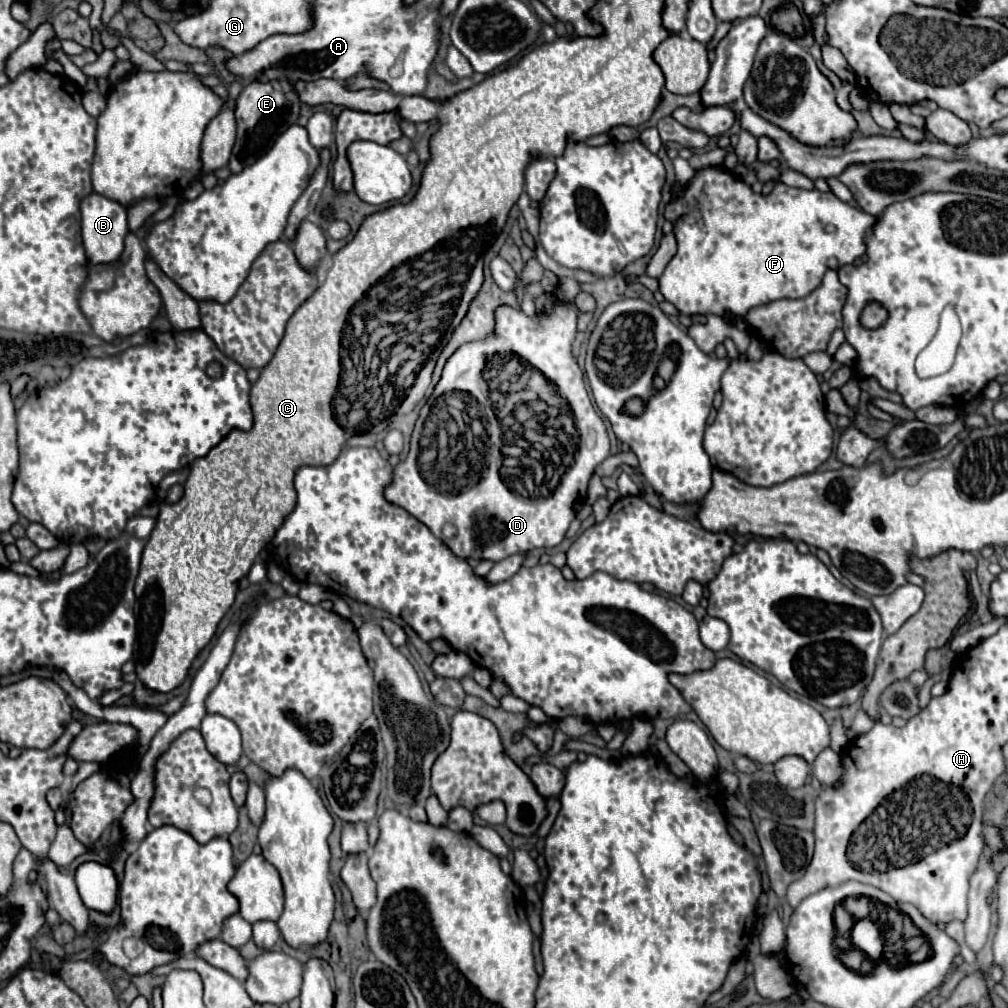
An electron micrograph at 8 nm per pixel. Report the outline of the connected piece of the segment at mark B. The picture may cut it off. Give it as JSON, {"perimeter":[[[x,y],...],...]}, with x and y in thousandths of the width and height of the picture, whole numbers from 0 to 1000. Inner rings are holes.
{"perimeter":[[[96,190],[88,192],[80,200],[80,232],[82,232],[82,244],[84,244],[90,264],[114,260],[114,256],[118,256],[118,252],[122,252],[122,236],[126,230],[128,230],[126,212],[118,200],[106,196],[106,194],[100,194]]]}

